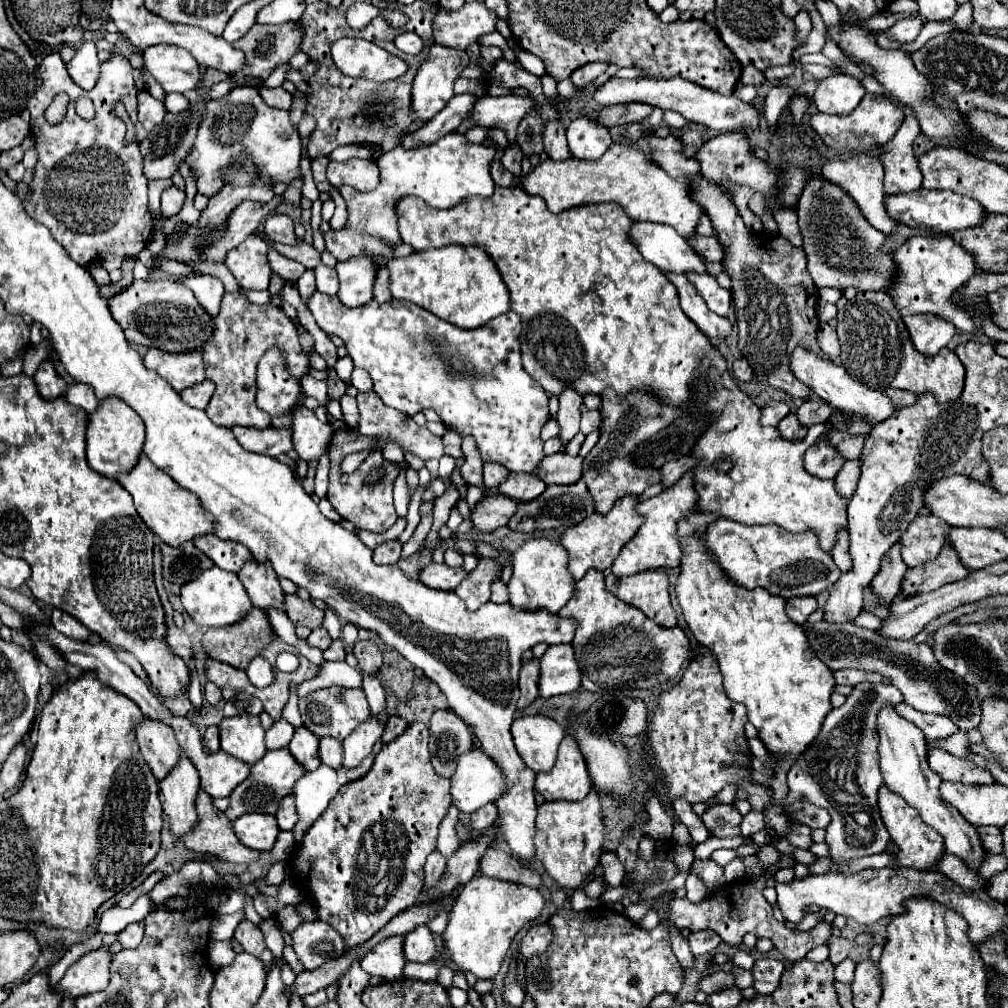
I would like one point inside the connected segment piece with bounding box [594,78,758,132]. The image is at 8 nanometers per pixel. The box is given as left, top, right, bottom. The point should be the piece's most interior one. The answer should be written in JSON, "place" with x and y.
{"place":[721,113]}

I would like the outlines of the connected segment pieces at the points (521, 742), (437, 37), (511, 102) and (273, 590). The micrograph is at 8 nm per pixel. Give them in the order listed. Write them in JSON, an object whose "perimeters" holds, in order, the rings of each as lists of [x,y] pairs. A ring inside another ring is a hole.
{"perimeters":[[[[522,716],[512,722],[514,746],[528,768],[546,772],[554,766],[564,728],[548,716]]],[[[466,4],[458,12],[442,10],[442,24],[440,12],[434,18],[434,42],[448,48],[466,50],[478,36],[494,32],[496,22],[498,16],[482,4]]],[[[484,96],[476,102],[470,120],[478,126],[496,126],[506,132],[508,142],[516,141],[516,128],[520,120],[534,112],[536,102],[528,96]]],[[[248,562],[244,570],[238,572],[240,582],[250,594],[254,606],[258,608],[276,608],[284,612],[284,592],[278,582],[278,576],[270,566],[262,566],[258,562]]]]}

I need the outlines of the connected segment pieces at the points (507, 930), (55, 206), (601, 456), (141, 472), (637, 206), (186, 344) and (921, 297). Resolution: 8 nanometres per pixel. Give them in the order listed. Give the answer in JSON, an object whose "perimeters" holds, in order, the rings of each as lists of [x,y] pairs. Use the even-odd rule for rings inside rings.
{"perimeters":[[[[474,876],[468,884],[462,886],[448,914],[448,928],[442,938],[452,952],[456,966],[470,970],[476,978],[494,978],[516,932],[526,922],[538,918],[542,908],[544,896],[540,890],[490,876]]],[[[52,52],[50,56],[46,56],[36,70],[38,78],[40,78],[40,86],[34,90],[34,94],[28,100],[28,110],[30,110],[30,126],[32,126],[32,136],[36,140],[36,152],[38,152],[38,164],[36,164],[36,172],[34,172],[34,180],[32,180],[32,188],[34,194],[30,198],[30,202],[26,202],[24,210],[28,212],[28,216],[32,216],[36,222],[48,226],[48,230],[52,232],[52,236],[56,238],[56,242],[60,242],[70,258],[76,264],[92,264],[92,262],[100,262],[110,254],[120,254],[122,258],[132,258],[136,256],[148,242],[148,232],[152,234],[154,230],[154,222],[152,222],[152,214],[148,210],[148,184],[142,172],[142,154],[140,154],[140,146],[138,144],[124,144],[124,134],[126,134],[126,124],[114,114],[114,106],[118,102],[122,102],[126,106],[126,112],[130,116],[130,120],[136,124],[138,130],[138,138],[146,138],[148,132],[142,128],[142,124],[136,118],[136,86],[134,86],[134,78],[132,78],[132,66],[124,56],[112,56],[108,62],[102,64],[100,68],[100,78],[98,84],[92,90],[82,90],[78,84],[74,84],[74,80],[70,78],[66,64],[62,62],[58,52]],[[66,92],[70,98],[68,104],[68,112],[64,116],[64,120],[56,126],[48,124],[44,118],[44,110],[50,106],[50,102],[54,100],[56,94]],[[78,96],[88,96],[94,102],[96,108],[96,116],[94,120],[84,120],[76,114],[74,104],[78,100]]],[[[604,390],[600,398],[602,398],[600,440],[584,458],[582,480],[588,484],[588,490],[596,502],[596,512],[606,514],[612,510],[616,500],[620,500],[622,496],[642,494],[648,486],[660,482],[660,470],[658,468],[638,468],[632,460],[632,452],[640,442],[644,442],[658,430],[666,428],[672,420],[680,418],[686,410],[682,410],[682,406],[678,408],[672,404],[664,404],[658,396],[646,390],[634,390],[626,396],[620,396],[614,390]]],[[[142,454],[138,464],[134,466],[132,472],[128,474],[120,474],[118,482],[130,492],[130,496],[134,498],[134,506],[140,514],[140,518],[144,520],[144,524],[168,546],[178,548],[184,542],[194,540],[196,536],[202,534],[210,534],[214,532],[214,516],[210,516],[200,500],[196,498],[196,494],[190,494],[188,490],[182,490],[182,486],[178,486],[166,472],[154,468],[154,464]]],[[[612,142],[612,146],[598,160],[542,160],[534,170],[520,176],[520,186],[528,194],[538,194],[544,198],[550,212],[558,214],[562,210],[580,204],[616,202],[620,204],[632,220],[660,222],[676,228],[682,238],[690,238],[696,230],[702,208],[690,200],[690,186],[684,178],[670,178],[662,168],[650,162],[642,150],[628,142]]],[[[136,280],[124,292],[110,298],[110,312],[126,332],[130,344],[164,352],[194,352],[206,346],[214,334],[214,318],[198,304],[194,292],[180,280]]],[[[912,236],[908,238],[896,252],[894,252],[894,260],[898,266],[898,276],[894,282],[894,288],[888,292],[892,294],[898,310],[902,316],[906,314],[922,314],[922,312],[930,312],[930,314],[938,314],[942,318],[946,318],[948,322],[952,322],[958,330],[968,332],[968,334],[982,334],[980,326],[976,326],[970,316],[966,316],[962,310],[958,310],[956,306],[950,306],[950,294],[954,288],[962,286],[964,282],[968,282],[974,272],[978,270],[974,254],[966,252],[952,236],[938,236],[938,238],[930,238],[930,236]]]]}

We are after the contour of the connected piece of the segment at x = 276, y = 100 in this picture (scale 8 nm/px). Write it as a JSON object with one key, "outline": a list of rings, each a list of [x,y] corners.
{"outline":[[[262,86],[258,92],[260,92],[260,96],[262,96],[272,108],[288,110],[290,104],[292,104],[292,94],[288,94],[284,88],[266,88],[266,86]]]}

